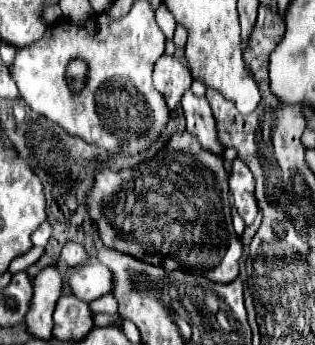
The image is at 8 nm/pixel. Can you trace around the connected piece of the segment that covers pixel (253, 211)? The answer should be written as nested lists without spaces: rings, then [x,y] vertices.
[[[236,158],[232,164],[230,194],[234,198],[234,208],[244,218],[246,226],[250,226],[258,214],[258,204],[254,196],[254,176],[240,158]]]

